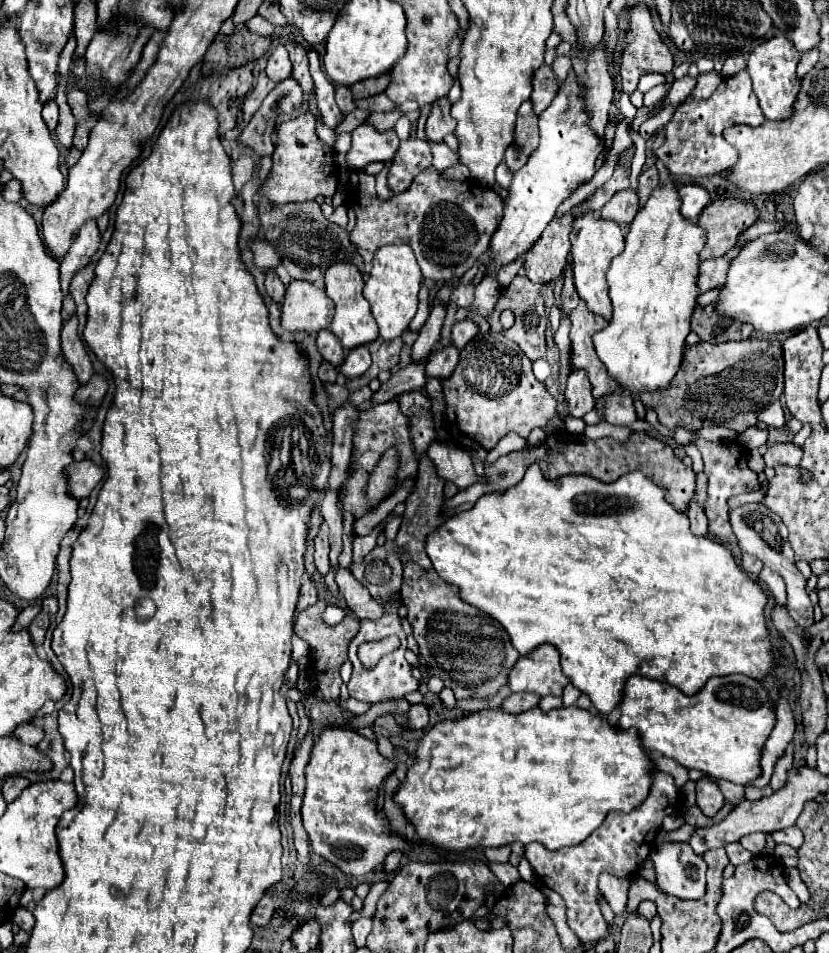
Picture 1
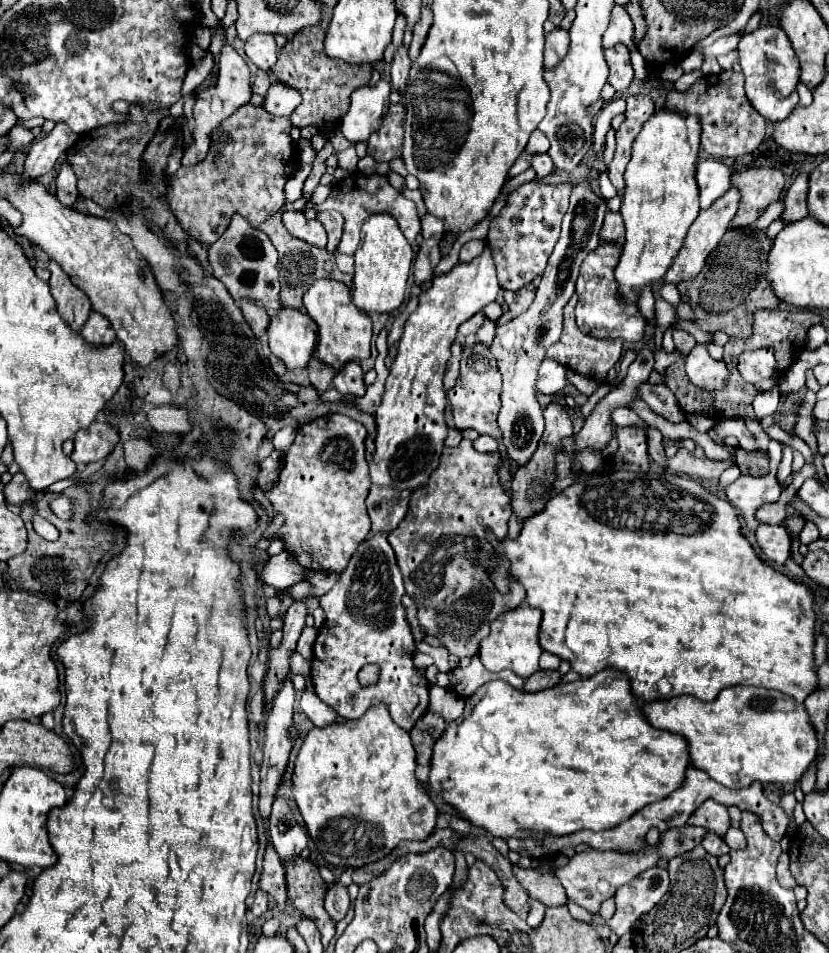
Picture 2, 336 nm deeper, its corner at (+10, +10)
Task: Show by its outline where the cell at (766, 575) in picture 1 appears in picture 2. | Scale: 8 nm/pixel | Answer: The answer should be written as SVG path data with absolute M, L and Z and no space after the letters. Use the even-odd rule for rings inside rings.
M761 525L755 537L765 559L775 567L783 567L785 561L789 559L789 547L791 547L791 541L785 529L775 525Z

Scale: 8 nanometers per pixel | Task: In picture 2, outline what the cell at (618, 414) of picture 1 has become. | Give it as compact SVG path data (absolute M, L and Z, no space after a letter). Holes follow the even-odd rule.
M545 359L539 367L539 381L537 381L537 391L539 393L557 393L569 387L567 379L567 367L561 363L555 363L553 359Z

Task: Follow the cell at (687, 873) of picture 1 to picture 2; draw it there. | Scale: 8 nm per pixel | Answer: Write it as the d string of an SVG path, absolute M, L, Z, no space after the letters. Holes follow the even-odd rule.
M663 867L643 871L629 885L623 885L615 893L617 911L608 921L608 926L620 937L629 933L633 923L651 911L661 897L669 891L669 875Z

